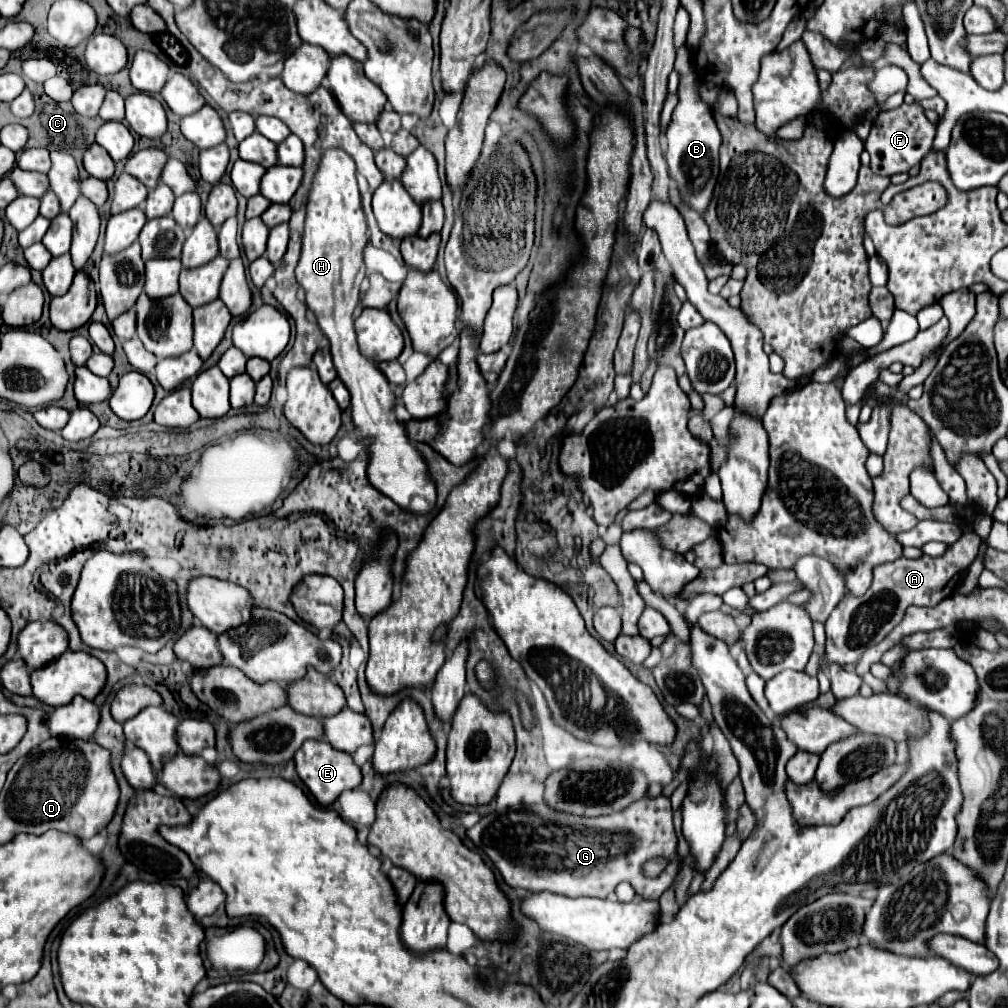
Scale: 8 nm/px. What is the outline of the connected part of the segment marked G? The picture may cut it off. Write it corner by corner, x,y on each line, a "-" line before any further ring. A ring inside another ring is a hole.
665,795
643,797
641,801
635,801
629,807
615,811
613,815
601,815
601,817
579,817
579,815
561,813
551,809
547,803
539,803
539,805
519,803
515,807
493,811
481,817
479,823
467,829
467,835
481,851
485,851
485,855
493,861
493,865
497,865
507,885
515,889
519,887
519,889
535,891
535,893
551,891
567,897
589,895
589,897
607,899
619,883
627,881
639,897
659,899
661,893
671,887
681,867
681,857
677,855
677,835
673,829
671,799
-
653,857
665,857
669,865
657,879
645,879
641,865

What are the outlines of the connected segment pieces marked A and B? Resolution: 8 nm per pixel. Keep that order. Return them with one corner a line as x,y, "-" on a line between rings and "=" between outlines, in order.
963,533
959,541
949,545
947,553
941,557
923,555
921,559
901,557
891,563
883,563
873,569
875,579
869,591
863,597
843,597
835,611
829,615
825,623
827,631
827,659
829,663
845,665
857,661
867,647
883,641
895,625
901,623
905,609
909,605
917,607
935,607
947,595
955,591
957,575
967,571
967,567
977,557
981,539
977,533
=
683,47
677,51
675,71
679,73
679,103
673,109
671,125
667,127
667,151
665,161
669,169
669,177
675,181
681,203
689,209
697,211
701,217
705,215
711,195
719,177
719,147
721,147
721,133
717,129
717,123
713,119
711,107
703,101
699,101
699,81
693,69
691,53

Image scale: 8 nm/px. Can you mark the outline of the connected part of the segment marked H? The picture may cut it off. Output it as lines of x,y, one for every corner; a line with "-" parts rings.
339,149
327,151
323,155
319,171
313,181
313,189
307,203
307,219
305,219
305,233
303,233
303,251
299,265
295,269
299,285
305,289
305,303
315,313
317,325
331,341
331,355
337,369
339,379
345,383
345,387
351,393
351,409
353,409
353,423
361,429
361,435
365,439
373,439
373,445
369,447
371,459
367,477
375,489
379,489
383,495
391,497
399,507
411,511
411,513
427,513
435,505
435,485
427,475
427,465
419,451
409,443
407,431
403,431
403,425
397,423
393,417
393,391
389,389
389,383
385,375
377,369
377,365
369,359
365,359
357,345
357,335
353,329
353,311
359,305
359,285
365,277
365,263
363,263
363,247
367,243
367,223
361,209
361,197
357,189
357,177
355,177
355,161

